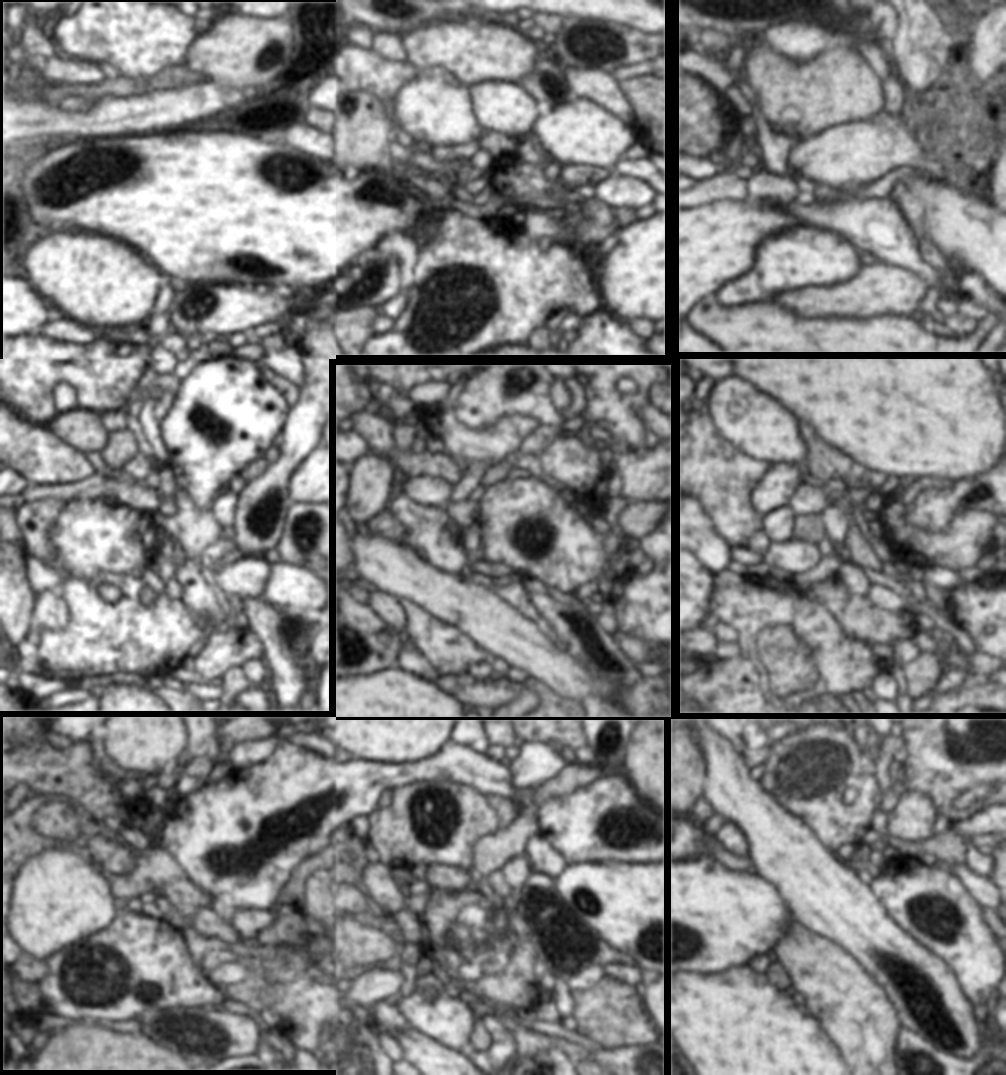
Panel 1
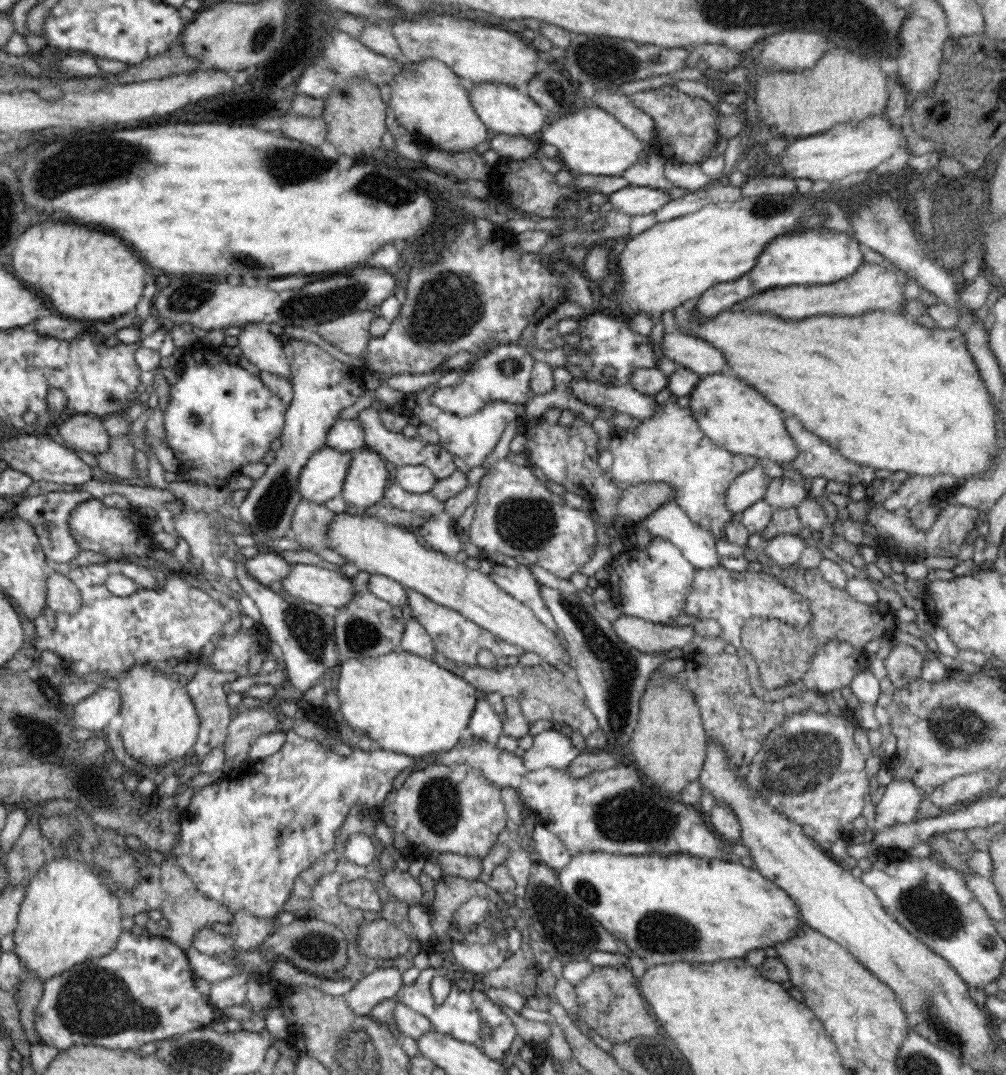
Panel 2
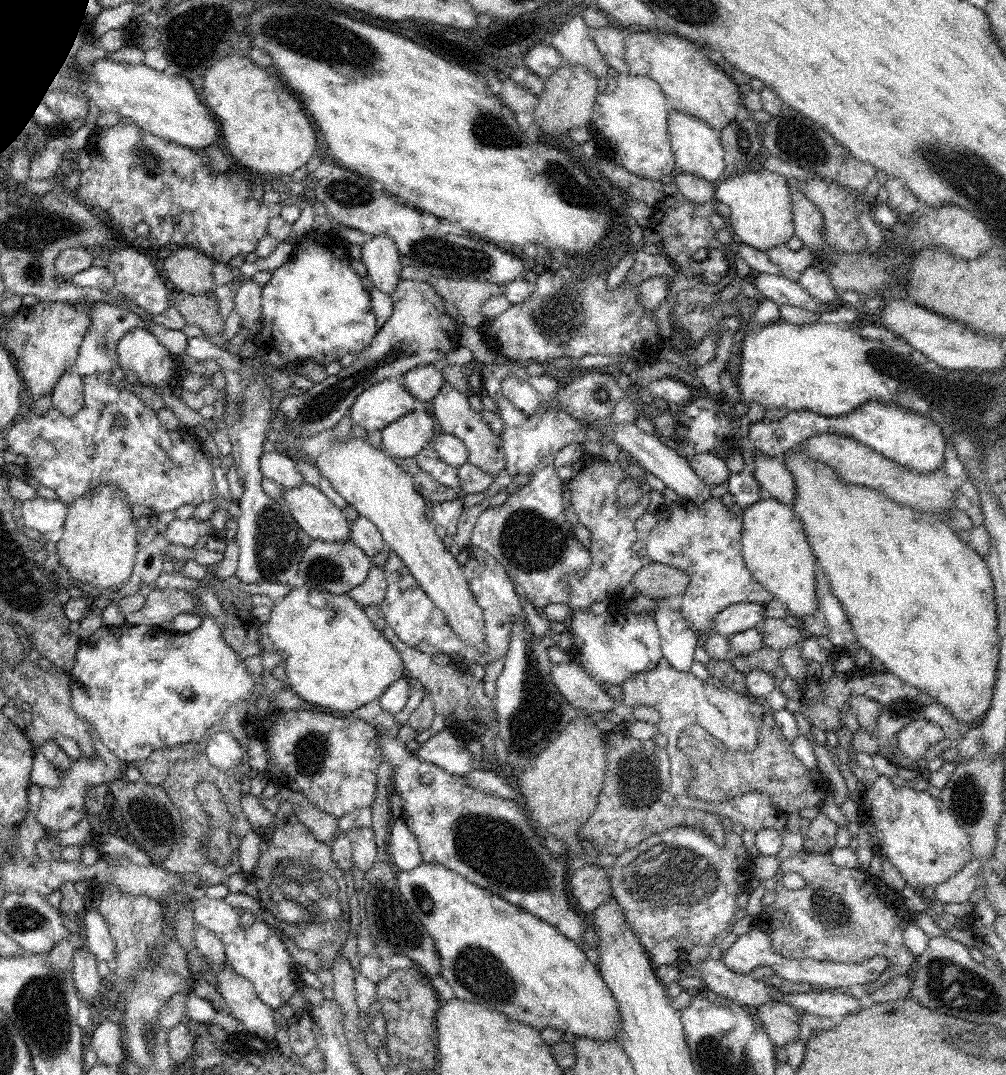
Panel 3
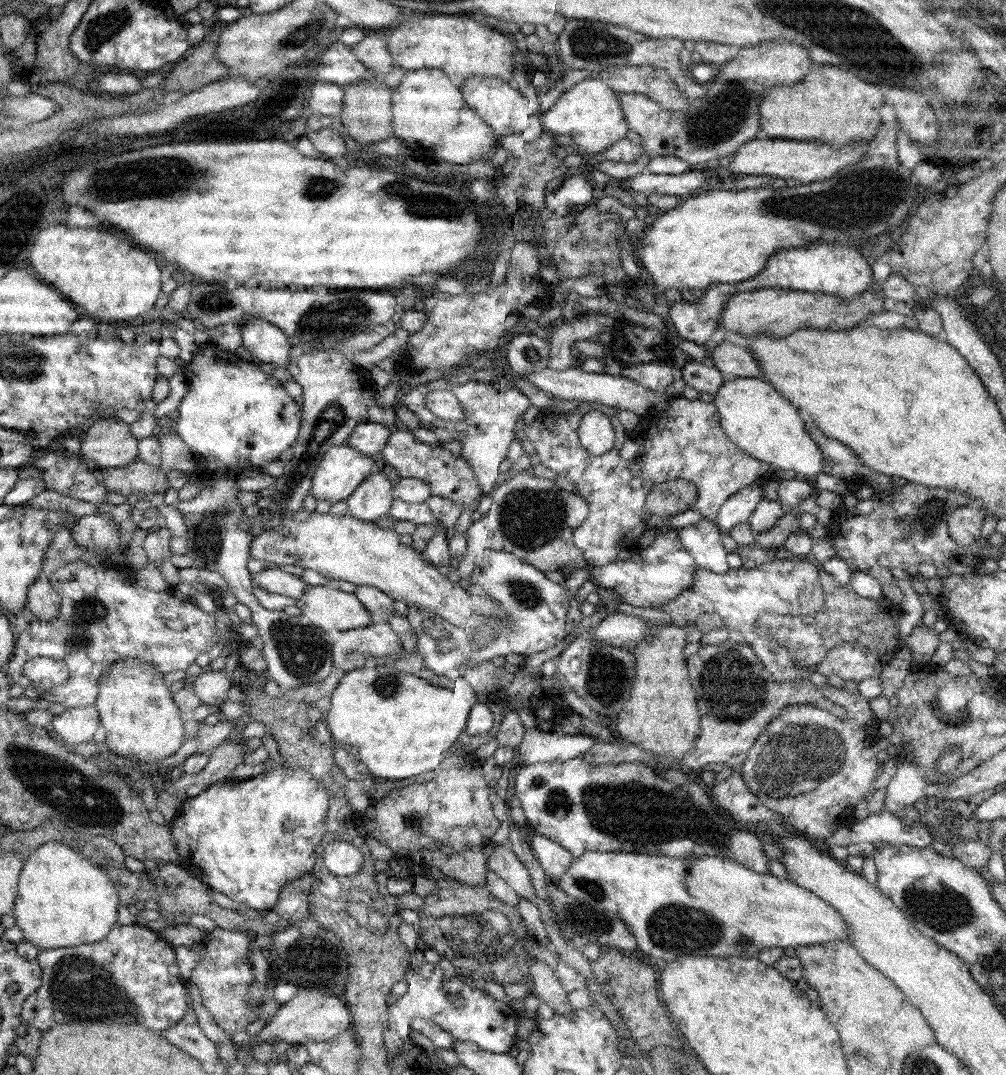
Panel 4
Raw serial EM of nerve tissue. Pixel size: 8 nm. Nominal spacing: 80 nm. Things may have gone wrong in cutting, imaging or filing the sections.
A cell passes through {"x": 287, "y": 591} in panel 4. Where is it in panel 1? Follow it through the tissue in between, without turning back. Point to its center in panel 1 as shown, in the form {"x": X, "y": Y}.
{"x": 247, "y": 577}

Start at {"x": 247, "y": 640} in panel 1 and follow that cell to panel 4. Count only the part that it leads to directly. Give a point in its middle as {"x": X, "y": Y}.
{"x": 211, "y": 688}

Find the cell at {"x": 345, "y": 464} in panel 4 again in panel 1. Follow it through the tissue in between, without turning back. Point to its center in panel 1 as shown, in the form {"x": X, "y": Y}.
{"x": 318, "y": 480}

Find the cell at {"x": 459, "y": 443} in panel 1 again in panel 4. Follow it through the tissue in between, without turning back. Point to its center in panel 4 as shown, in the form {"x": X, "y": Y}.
{"x": 491, "y": 422}

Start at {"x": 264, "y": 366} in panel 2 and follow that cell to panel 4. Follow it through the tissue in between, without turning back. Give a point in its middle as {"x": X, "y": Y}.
{"x": 267, "y": 343}

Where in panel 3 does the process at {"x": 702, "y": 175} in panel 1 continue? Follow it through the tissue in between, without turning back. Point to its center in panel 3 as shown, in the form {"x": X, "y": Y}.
{"x": 817, "y": 282}

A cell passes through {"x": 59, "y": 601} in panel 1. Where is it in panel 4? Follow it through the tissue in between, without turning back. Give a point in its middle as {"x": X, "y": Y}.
{"x": 44, "y": 600}

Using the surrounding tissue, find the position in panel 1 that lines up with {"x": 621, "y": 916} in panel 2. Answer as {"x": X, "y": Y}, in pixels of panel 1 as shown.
{"x": 622, "y": 925}

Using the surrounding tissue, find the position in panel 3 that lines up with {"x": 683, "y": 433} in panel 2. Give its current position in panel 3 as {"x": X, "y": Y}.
{"x": 720, "y": 538}

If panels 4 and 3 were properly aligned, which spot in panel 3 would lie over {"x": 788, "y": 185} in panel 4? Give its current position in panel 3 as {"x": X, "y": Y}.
{"x": 910, "y": 353}

